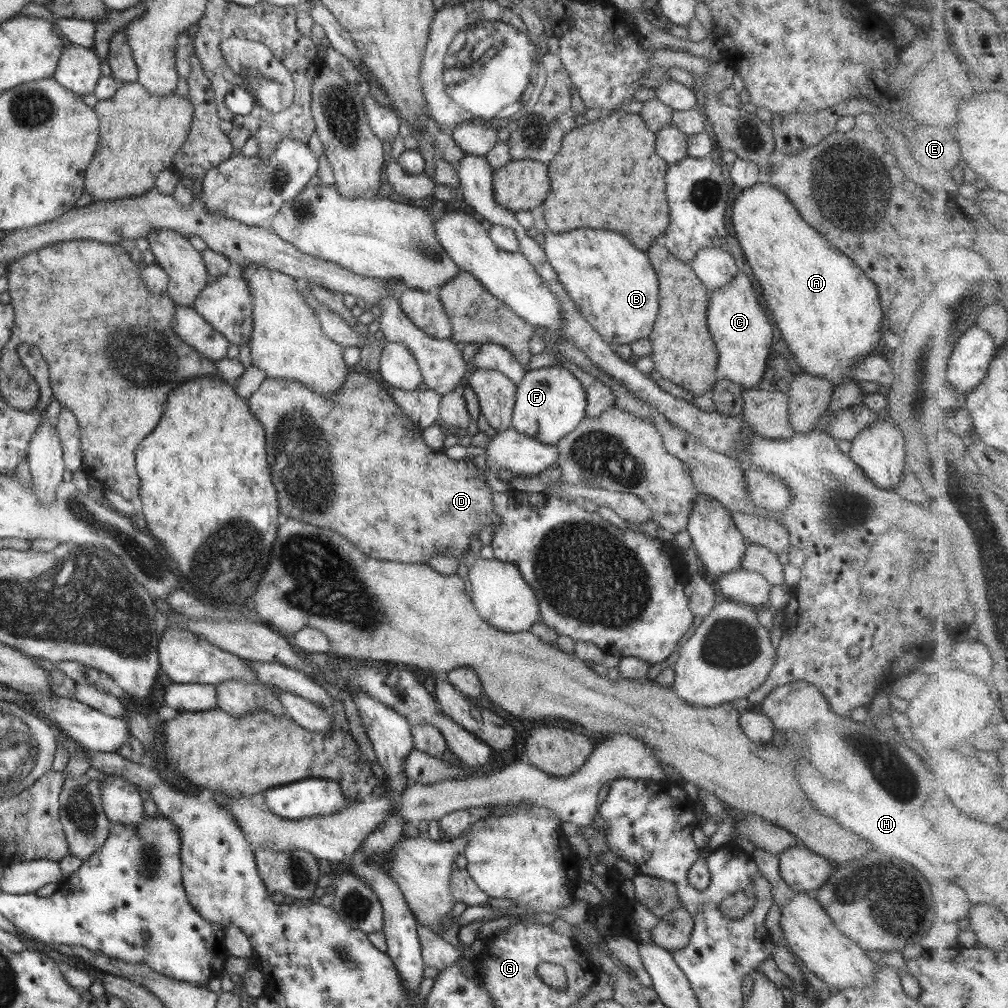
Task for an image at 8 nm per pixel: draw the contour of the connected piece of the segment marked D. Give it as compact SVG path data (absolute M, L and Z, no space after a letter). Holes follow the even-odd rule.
M361 370L359 373L348 373L343 380L343 384L331 394L331 396L321 396L307 389L303 384L285 379L273 379L266 377L261 381L256 391L251 393L248 408L261 422L265 434L265 452L267 452L268 469L270 472L271 482L275 486L277 493L277 506L281 514L285 514L287 518L295 518L313 526L327 526L331 530L335 530L337 534L345 536L349 542L353 542L353 546L357 546L363 554L367 554L369 558L377 558L377 560L393 560L393 562L405 562L405 564L428 564L428 559L434 555L453 556L458 563L462 563L462 552L469 551L469 542L474 534L481 531L481 527L485 525L497 528L501 523L493 502L491 502L491 492L489 485L486 483L486 476L483 470L476 468L475 465L467 459L449 459L443 452L435 451L423 443L420 429L412 420L395 404L393 398L385 388L381 387L373 376ZM295 496L317 496L321 500L317 502L309 502L309 500L295 500Z

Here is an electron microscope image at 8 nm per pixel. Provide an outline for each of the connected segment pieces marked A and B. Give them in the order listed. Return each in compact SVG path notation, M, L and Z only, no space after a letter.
M765 180L753 184L751 187L741 190L739 197L733 201L731 208L731 222L733 223L733 230L735 236L739 242L739 248L741 248L744 257L746 258L751 272L755 280L759 283L759 288L763 293L763 299L767 303L771 316L775 320L777 330L781 334L789 352L793 354L797 366L801 368L803 373L809 374L809 376L817 376L817 378L823 378L827 382L831 382L835 387L839 382L845 382L845 380L852 380L851 371L849 366L861 358L865 358L869 352L873 352L879 338L881 338L881 307L879 303L877 287L865 276L865 273L847 256L842 252L839 252L833 245L831 245L819 232L811 229L803 219L799 216L797 210L788 202L788 199L778 192L773 186L767 183Z
M575 228L559 234L549 231L540 235L540 245L549 265L557 273L557 281L563 285L569 299L576 305L581 318L585 319L599 336L612 347L618 344L647 338L658 313L658 280L646 253L633 248L621 234Z

